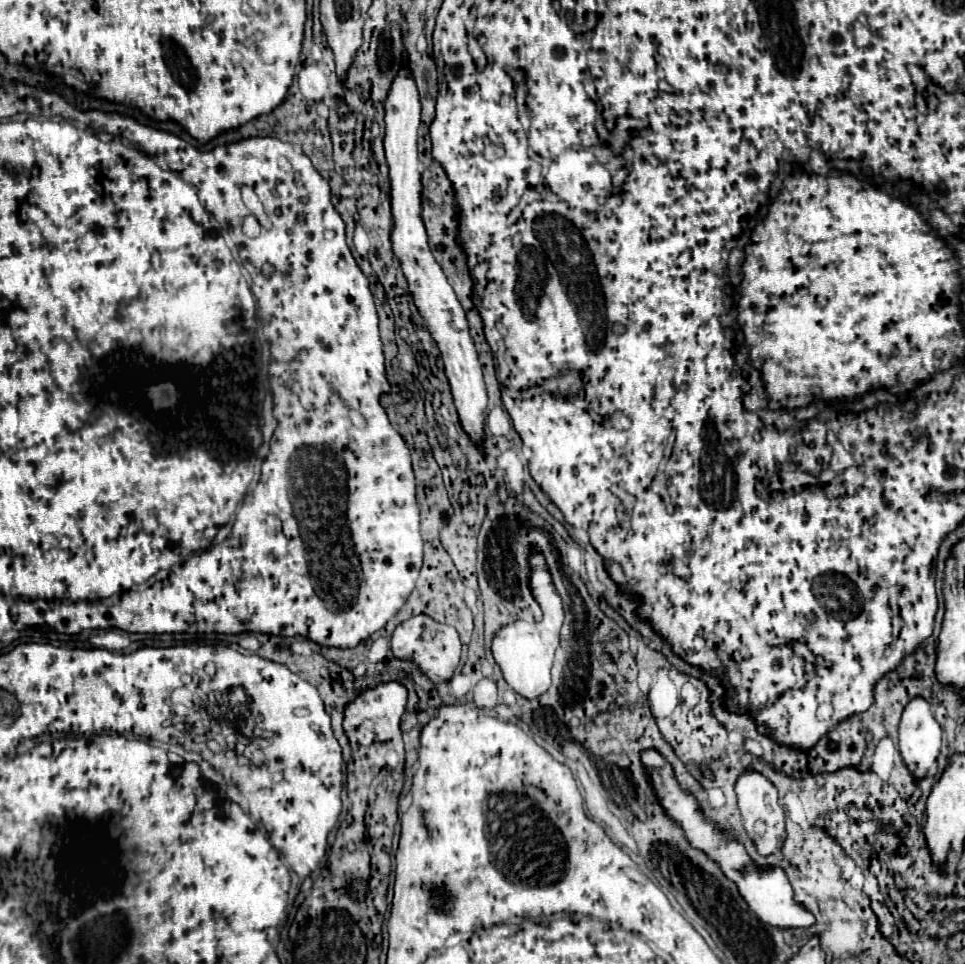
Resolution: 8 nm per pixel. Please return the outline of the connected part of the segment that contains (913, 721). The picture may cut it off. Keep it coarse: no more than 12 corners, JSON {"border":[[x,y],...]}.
{"border":[[915,696],[899,724],[901,756],[927,776],[941,748],[931,704]]}

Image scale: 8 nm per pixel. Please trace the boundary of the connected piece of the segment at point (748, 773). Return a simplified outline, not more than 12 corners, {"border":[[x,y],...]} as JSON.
{"border":[[745,768],[739,810],[759,854],[781,850],[785,812],[777,788]]}

